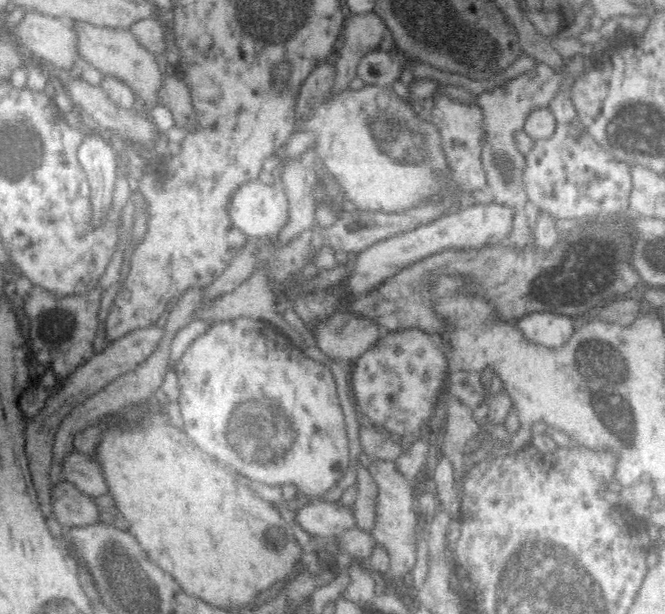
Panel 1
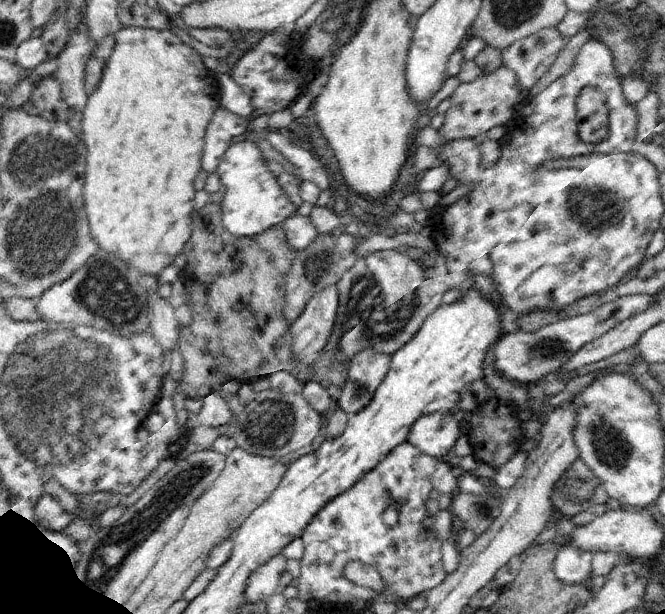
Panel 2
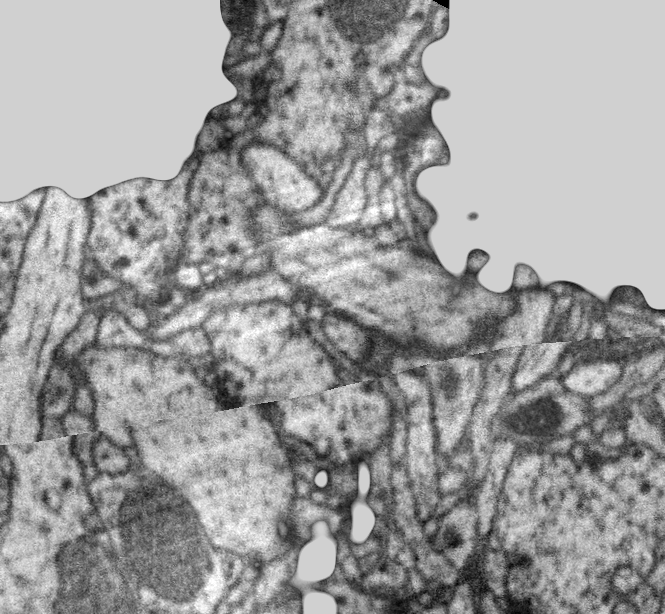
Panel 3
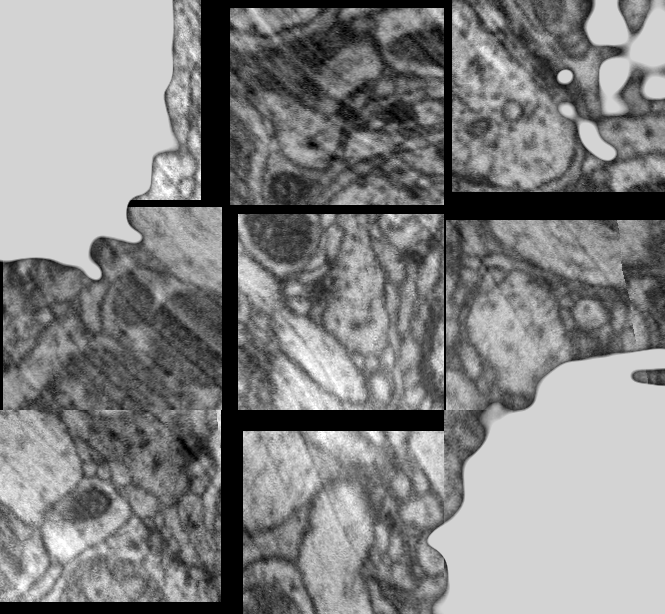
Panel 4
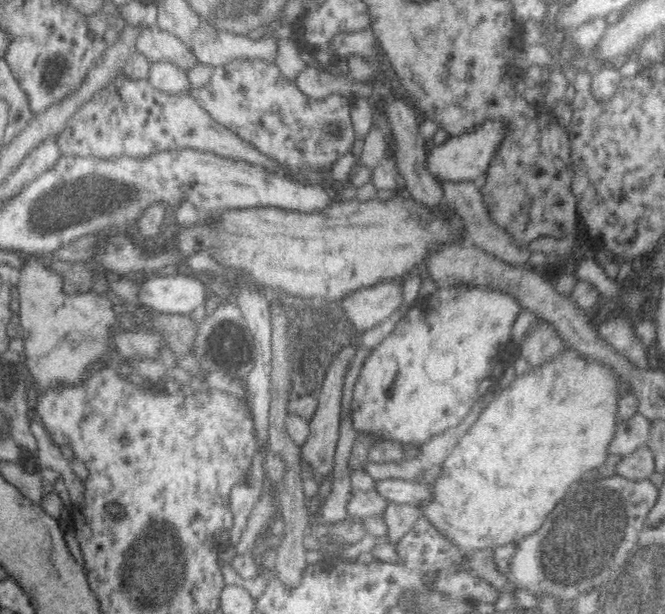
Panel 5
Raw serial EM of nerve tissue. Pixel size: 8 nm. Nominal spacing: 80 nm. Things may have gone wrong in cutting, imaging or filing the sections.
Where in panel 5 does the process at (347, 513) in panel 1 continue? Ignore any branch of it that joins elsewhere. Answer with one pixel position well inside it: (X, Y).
(420, 493)

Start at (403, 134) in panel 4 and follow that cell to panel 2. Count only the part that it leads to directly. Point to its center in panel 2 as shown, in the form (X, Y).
(436, 436)

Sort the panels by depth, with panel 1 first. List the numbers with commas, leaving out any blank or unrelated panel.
1, 5, 3, 4, 2

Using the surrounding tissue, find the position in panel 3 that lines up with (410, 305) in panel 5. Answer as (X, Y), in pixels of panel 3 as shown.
(321, 333)

